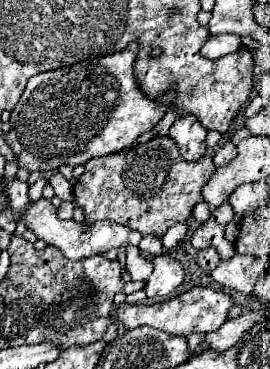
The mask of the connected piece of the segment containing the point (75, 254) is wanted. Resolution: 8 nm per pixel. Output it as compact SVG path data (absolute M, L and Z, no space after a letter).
M40 198L36 202L28 202L28 208L20 214L20 220L26 222L26 226L40 238L44 240L46 244L50 246L56 246L62 250L62 254L68 258L68 260L82 260L82 258L90 258L90 256L96 256L96 254L104 254L106 250L110 248L120 248L124 244L132 244L132 246L138 246L140 240L142 240L142 234L140 232L132 232L128 228L122 228L120 224L116 222L96 222L92 224L88 230L82 230L82 226L76 222L76 220L60 220L56 216L56 208L52 206L50 200L46 198Z

